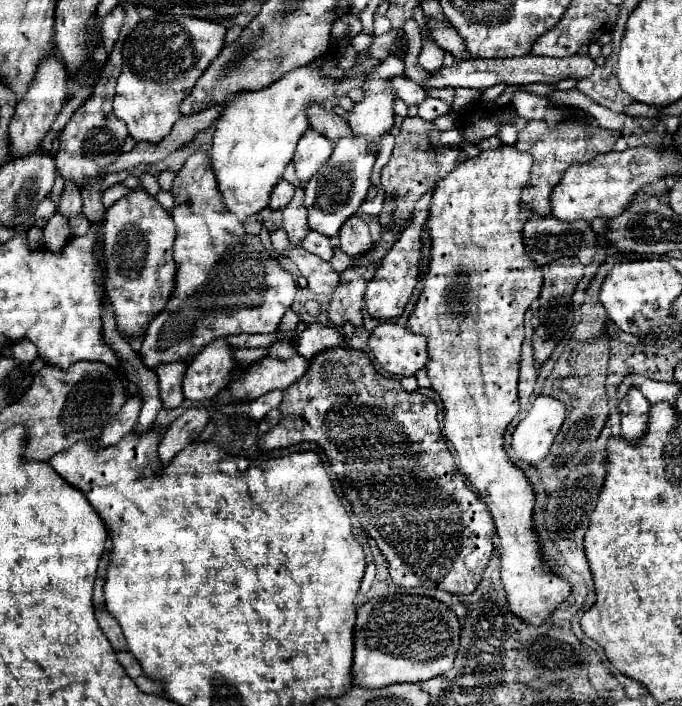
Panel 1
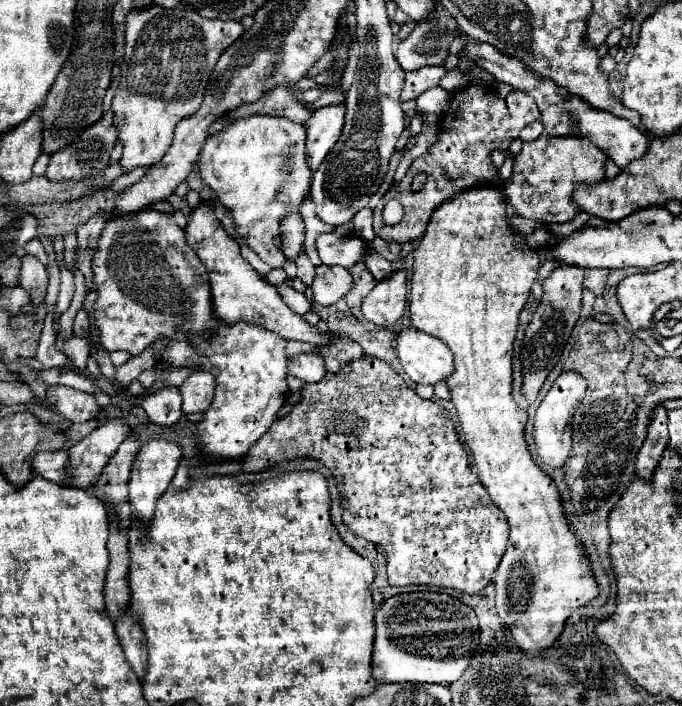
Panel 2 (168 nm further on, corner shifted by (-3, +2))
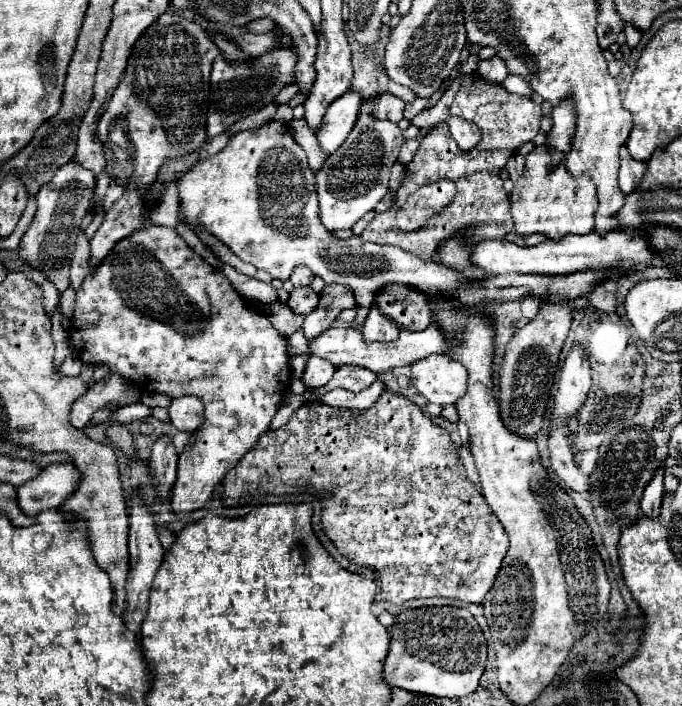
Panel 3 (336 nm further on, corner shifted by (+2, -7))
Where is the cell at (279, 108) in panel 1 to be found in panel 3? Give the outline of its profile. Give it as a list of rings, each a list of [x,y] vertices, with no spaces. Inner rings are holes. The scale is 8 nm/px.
[[[268,122],[256,130],[239,132],[228,140],[228,144],[218,154],[194,164],[190,172],[186,172],[180,178],[178,194],[182,202],[182,216],[190,226],[202,224],[218,240],[228,244],[240,260],[254,264],[258,270],[266,270],[272,278],[278,278],[284,282],[290,278],[290,272],[294,266],[304,264],[312,270],[312,274],[320,276],[326,284],[336,282],[336,284],[350,286],[356,294],[356,302],[359,306],[356,316],[359,327],[364,324],[368,308],[374,302],[374,292],[390,282],[410,284],[424,294],[454,296],[454,298],[460,298],[460,302],[464,304],[500,302],[500,300],[520,298],[526,294],[552,298],[552,300],[574,300],[582,294],[588,294],[606,274],[614,272],[614,270],[594,270],[594,274],[572,274],[570,278],[542,278],[538,274],[504,274],[504,276],[490,276],[486,280],[470,282],[462,278],[460,274],[454,274],[454,270],[448,270],[446,266],[432,260],[414,258],[414,254],[398,246],[370,244],[370,242],[362,242],[358,236],[352,236],[350,244],[334,238],[330,232],[326,232],[326,228],[322,226],[318,218],[318,200],[316,200],[314,186],[316,186],[316,178],[308,166],[306,152],[296,144],[286,124]]]

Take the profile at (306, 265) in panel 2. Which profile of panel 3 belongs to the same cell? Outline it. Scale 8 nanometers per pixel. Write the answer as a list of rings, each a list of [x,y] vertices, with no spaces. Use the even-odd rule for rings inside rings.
[[[300,286],[290,292],[288,306],[298,314],[308,314],[314,310],[314,304],[318,304],[318,294],[310,286]]]

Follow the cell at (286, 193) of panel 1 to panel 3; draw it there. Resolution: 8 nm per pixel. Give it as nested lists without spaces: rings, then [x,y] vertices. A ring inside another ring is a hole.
[[[296,266],[292,276],[290,276],[290,282],[294,286],[308,286],[312,282],[312,274],[310,274],[310,270],[306,266]]]

